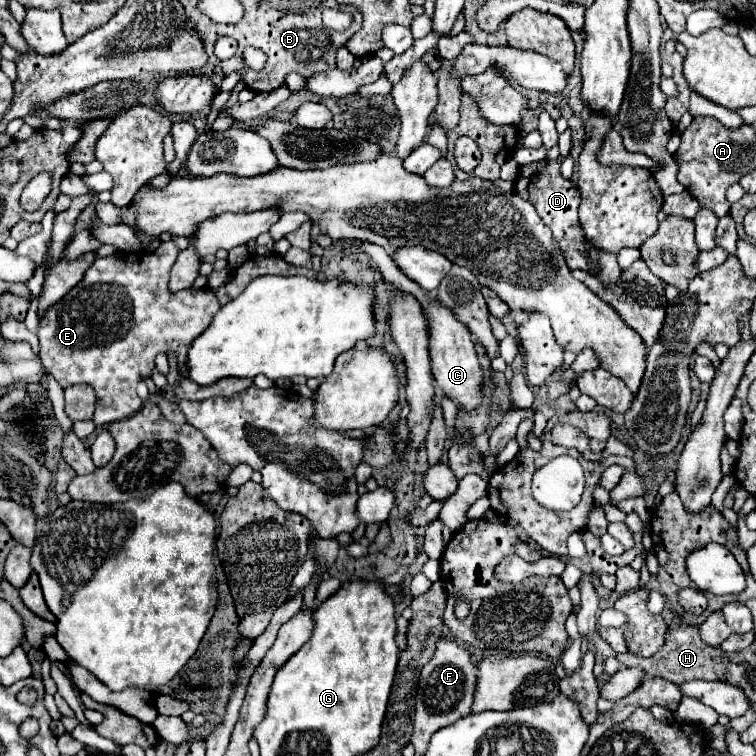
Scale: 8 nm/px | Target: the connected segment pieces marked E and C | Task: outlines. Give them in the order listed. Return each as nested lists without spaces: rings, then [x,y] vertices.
[[[162,242],[160,248],[152,254],[112,254],[96,258],[94,264],[86,270],[84,278],[40,320],[38,340],[40,340],[40,360],[48,374],[66,388],[74,384],[90,384],[96,392],[96,412],[94,424],[110,424],[122,418],[136,414],[142,406],[140,396],[136,394],[138,382],[152,376],[154,358],[164,352],[174,352],[178,360],[178,372],[186,376],[186,356],[192,342],[210,326],[216,310],[220,308],[212,290],[168,290],[170,268],[178,256],[174,242]]]
[[[402,272],[398,282],[394,282],[396,286],[400,286],[402,290],[412,292],[418,302],[424,306],[426,314],[428,314],[428,326],[430,326],[430,360],[432,360],[432,374],[434,374],[434,382],[436,386],[442,390],[442,394],[446,398],[450,398],[460,410],[464,412],[474,412],[482,398],[484,398],[484,370],[478,362],[478,354],[474,348],[474,342],[470,338],[470,330],[460,324],[456,320],[456,316],[452,316],[452,312],[448,312],[448,308],[444,308],[442,304],[432,304],[426,294],[420,290],[420,286],[412,284],[412,280],[408,280]]]

